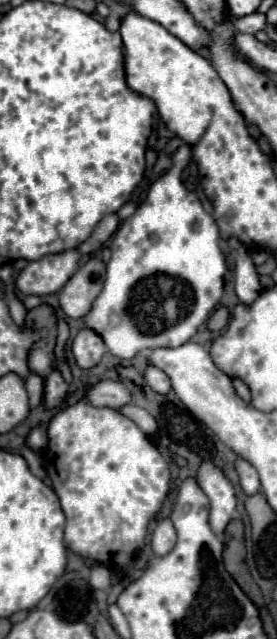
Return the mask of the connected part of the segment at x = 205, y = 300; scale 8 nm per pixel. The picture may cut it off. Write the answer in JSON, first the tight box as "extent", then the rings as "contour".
{"extent":[82,165,228,359],"contour":[[[178,165],[162,177],[150,187],[146,201],[136,209],[136,213],[122,221],[120,229],[114,233],[110,241],[112,257],[106,267],[104,289],[92,303],[90,313],[82,319],[82,327],[100,335],[106,349],[120,359],[132,359],[144,349],[152,351],[184,345],[208,319],[210,311],[224,295],[228,269],[222,257],[216,221],[210,213],[206,213],[200,197],[182,185]]]}

